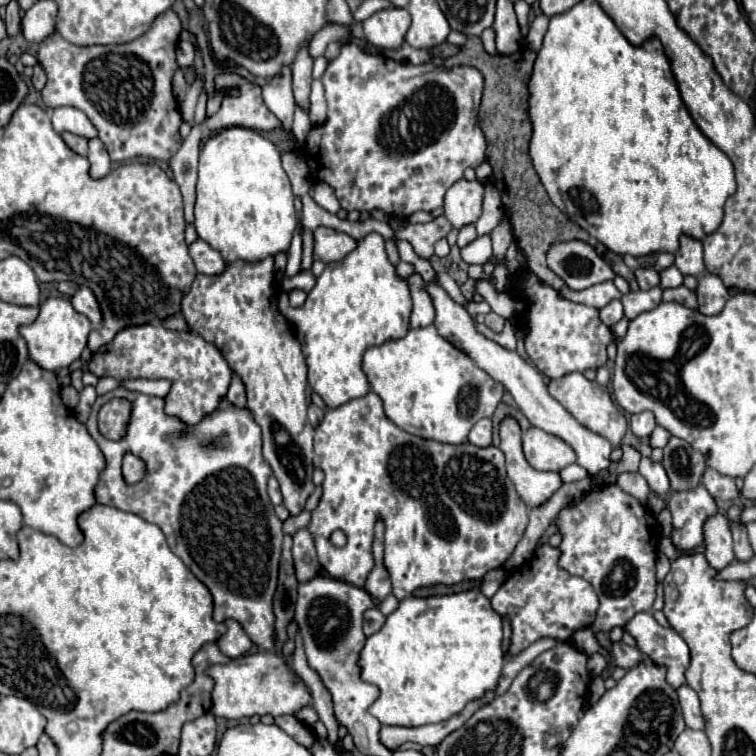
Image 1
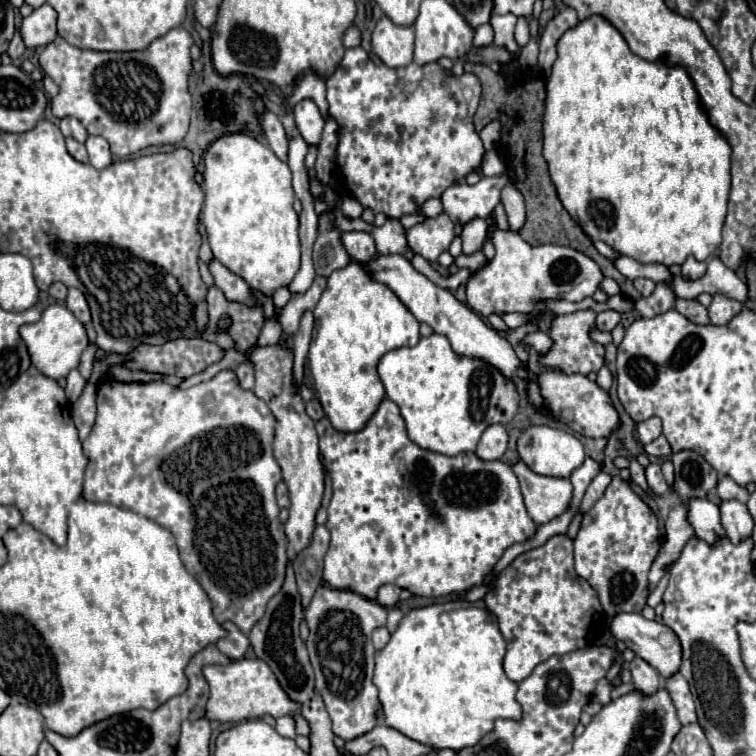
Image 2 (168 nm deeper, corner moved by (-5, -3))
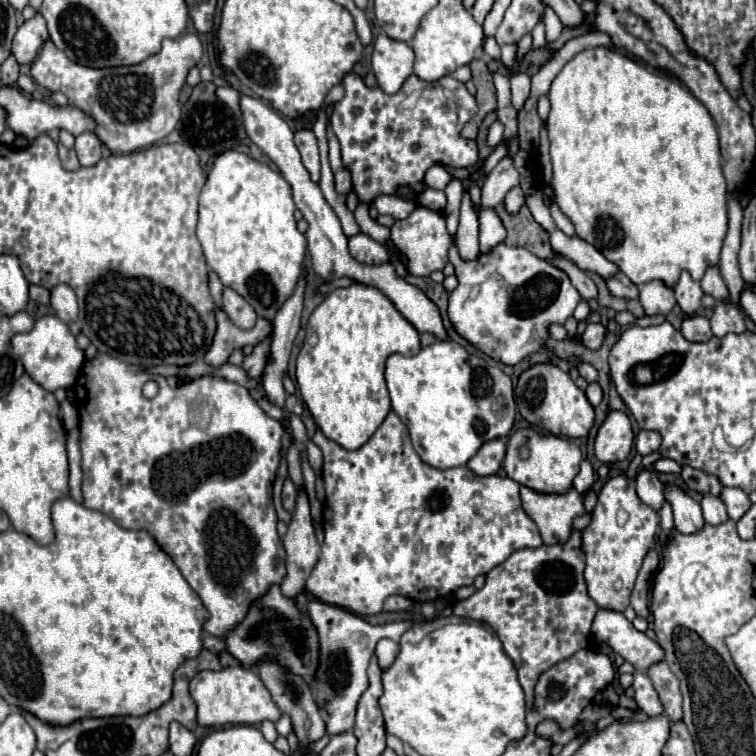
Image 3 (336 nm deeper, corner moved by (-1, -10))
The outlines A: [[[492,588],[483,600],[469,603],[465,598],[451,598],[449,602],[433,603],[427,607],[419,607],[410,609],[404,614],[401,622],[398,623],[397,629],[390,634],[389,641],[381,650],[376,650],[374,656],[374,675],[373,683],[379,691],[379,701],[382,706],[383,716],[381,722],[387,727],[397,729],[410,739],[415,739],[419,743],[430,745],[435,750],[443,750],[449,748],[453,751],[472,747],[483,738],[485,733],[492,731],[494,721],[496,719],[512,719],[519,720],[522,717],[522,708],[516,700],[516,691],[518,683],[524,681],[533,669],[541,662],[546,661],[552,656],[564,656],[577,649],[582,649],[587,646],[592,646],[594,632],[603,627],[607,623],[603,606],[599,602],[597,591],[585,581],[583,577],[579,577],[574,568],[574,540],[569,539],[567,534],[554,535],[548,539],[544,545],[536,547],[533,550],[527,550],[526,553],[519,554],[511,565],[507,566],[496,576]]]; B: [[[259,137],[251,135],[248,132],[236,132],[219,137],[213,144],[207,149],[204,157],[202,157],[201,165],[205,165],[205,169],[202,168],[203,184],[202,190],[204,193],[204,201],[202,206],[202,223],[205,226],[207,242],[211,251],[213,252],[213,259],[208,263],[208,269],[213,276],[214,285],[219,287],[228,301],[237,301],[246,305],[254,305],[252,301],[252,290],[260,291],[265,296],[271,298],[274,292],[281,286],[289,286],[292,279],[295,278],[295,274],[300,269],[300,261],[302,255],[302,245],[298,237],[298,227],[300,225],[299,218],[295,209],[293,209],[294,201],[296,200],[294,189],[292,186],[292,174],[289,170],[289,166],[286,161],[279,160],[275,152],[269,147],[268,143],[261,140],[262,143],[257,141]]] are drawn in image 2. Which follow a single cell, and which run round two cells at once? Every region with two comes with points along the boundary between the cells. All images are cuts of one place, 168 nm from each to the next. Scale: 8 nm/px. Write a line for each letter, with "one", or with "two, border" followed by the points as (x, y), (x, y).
A: two, border (483, 599), (486, 608), (495, 617), (506, 643), (504, 673), (517, 684)
B: two, border (214, 258), (238, 274), (252, 289)

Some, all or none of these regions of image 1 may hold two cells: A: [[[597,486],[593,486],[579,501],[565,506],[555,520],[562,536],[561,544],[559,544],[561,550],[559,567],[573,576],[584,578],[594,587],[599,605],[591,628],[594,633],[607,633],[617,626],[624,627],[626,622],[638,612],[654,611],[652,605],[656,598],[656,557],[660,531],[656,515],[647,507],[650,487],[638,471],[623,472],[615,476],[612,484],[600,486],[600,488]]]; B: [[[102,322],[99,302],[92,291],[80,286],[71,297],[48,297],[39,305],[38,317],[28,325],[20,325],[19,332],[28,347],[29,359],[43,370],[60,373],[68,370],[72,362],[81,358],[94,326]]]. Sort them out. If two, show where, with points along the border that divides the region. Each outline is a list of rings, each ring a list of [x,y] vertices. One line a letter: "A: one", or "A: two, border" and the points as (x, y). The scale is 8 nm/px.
A: two, border (614, 481), (630, 494), (646, 505)
B: two, border (69, 297), (70, 304), (93, 326)

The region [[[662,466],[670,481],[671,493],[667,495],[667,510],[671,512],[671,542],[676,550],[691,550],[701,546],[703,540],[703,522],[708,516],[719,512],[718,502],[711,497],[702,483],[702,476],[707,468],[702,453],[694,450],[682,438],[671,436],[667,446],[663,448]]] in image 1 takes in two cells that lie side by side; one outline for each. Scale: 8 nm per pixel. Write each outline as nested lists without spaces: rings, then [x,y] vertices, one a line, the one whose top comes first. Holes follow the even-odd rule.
[[[671,436],[667,446],[663,448],[662,466],[669,478],[671,491],[684,492],[701,485],[707,468],[702,453],[698,453],[682,438],[674,436]]]
[[[704,485],[697,489],[671,491],[666,497],[667,510],[671,512],[671,542],[676,550],[691,550],[701,546],[703,522],[719,512],[718,502]]]

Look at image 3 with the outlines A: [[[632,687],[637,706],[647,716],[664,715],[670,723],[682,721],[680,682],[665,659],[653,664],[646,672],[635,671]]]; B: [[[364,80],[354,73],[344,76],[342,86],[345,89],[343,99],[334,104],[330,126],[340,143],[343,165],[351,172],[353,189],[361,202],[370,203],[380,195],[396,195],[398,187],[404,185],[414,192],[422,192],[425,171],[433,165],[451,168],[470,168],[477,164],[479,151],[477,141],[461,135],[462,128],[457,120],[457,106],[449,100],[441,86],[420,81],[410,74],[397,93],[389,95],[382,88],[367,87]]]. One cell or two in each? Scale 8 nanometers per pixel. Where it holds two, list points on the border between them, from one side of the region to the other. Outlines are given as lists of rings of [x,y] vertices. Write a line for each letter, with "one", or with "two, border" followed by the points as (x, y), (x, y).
A: two, border (646, 672), (657, 692), (664, 714)
B: one

